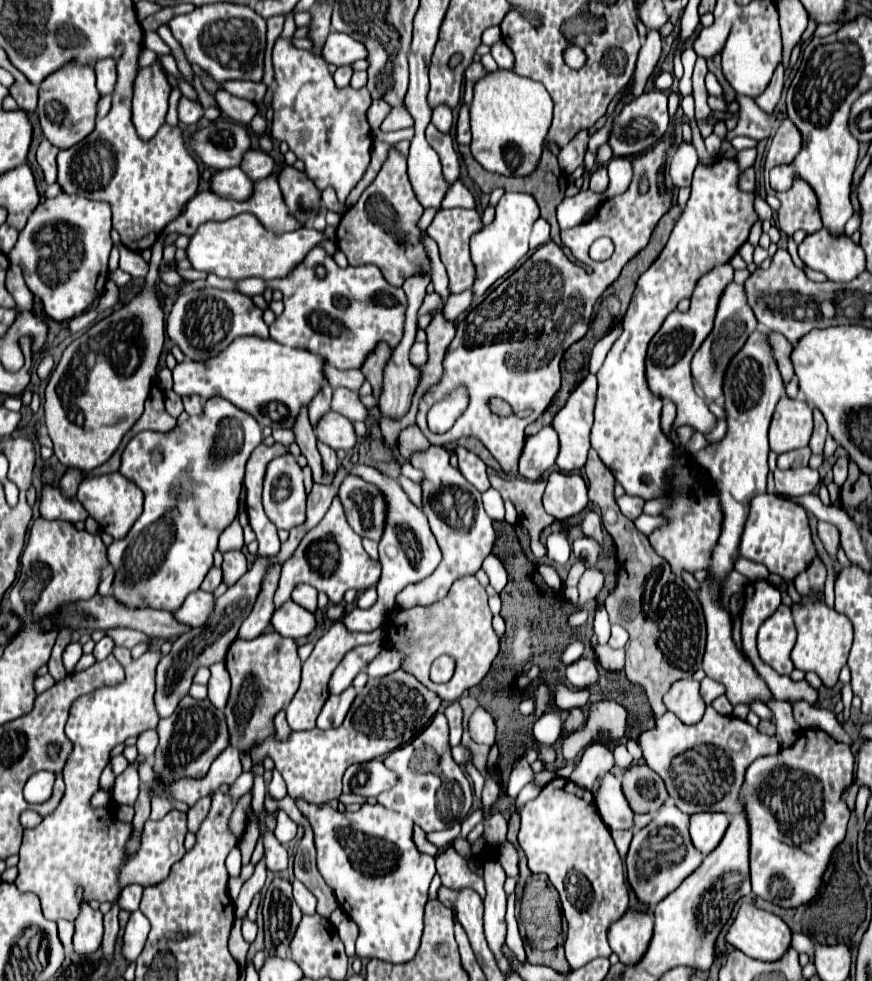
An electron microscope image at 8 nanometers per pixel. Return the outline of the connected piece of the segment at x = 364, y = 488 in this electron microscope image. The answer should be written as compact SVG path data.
M347 475L339 487L347 521L359 537L379 541L387 521L387 499L373 483Z

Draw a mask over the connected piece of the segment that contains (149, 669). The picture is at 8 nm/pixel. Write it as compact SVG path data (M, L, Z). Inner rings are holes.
M115 647L113 655L125 669L125 681L115 687L97 689L93 695L79 697L79 701L75 701L65 725L65 735L73 743L73 751L61 773L67 791L55 813L23 833L15 885L21 891L35 893L41 899L45 917L51 921L75 921L81 903L89 903L93 899L99 903L113 903L131 883L139 883L143 887L157 885L157 881L167 877L171 865L185 855L185 813L173 809L159 821L145 821L139 837L139 849L135 853L127 853L133 823L119 821L113 803L105 807L91 805L91 797L99 791L99 777L109 761L111 749L133 735L155 729L159 723L159 713L155 709L155 667L161 653L147 651L133 661L129 649Z

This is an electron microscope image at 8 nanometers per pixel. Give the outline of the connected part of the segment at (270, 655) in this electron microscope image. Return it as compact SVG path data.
M263 633L257 639L235 639L226 655L226 667L231 675L231 697L225 715L231 733L231 745L247 751L255 741L263 741L273 729L273 717L295 695L299 687L301 661L297 657L297 643L279 633Z

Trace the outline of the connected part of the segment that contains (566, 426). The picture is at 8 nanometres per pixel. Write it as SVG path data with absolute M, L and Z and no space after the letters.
M589 375L589 377L585 377L577 385L577 389L571 393L569 401L565 403L565 407L553 419L553 425L555 425L555 429L559 433L559 441L561 441L561 451L559 451L559 457L557 457L557 467L561 471L565 471L565 473L579 471L587 463L587 455L589 455L589 449L591 449L589 435L591 435L591 427L593 427L595 397L597 397L597 377Z

